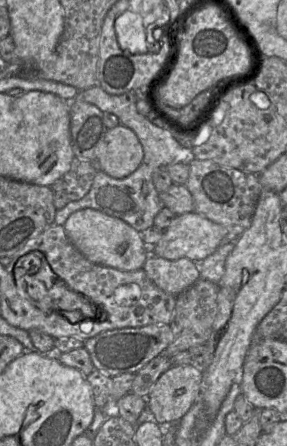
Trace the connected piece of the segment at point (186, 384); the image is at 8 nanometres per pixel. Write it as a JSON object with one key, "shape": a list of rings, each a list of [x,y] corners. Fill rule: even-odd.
{"shape":[[[196,365],[172,366],[155,382],[146,405],[158,424],[178,422],[200,397],[203,372]]]}

